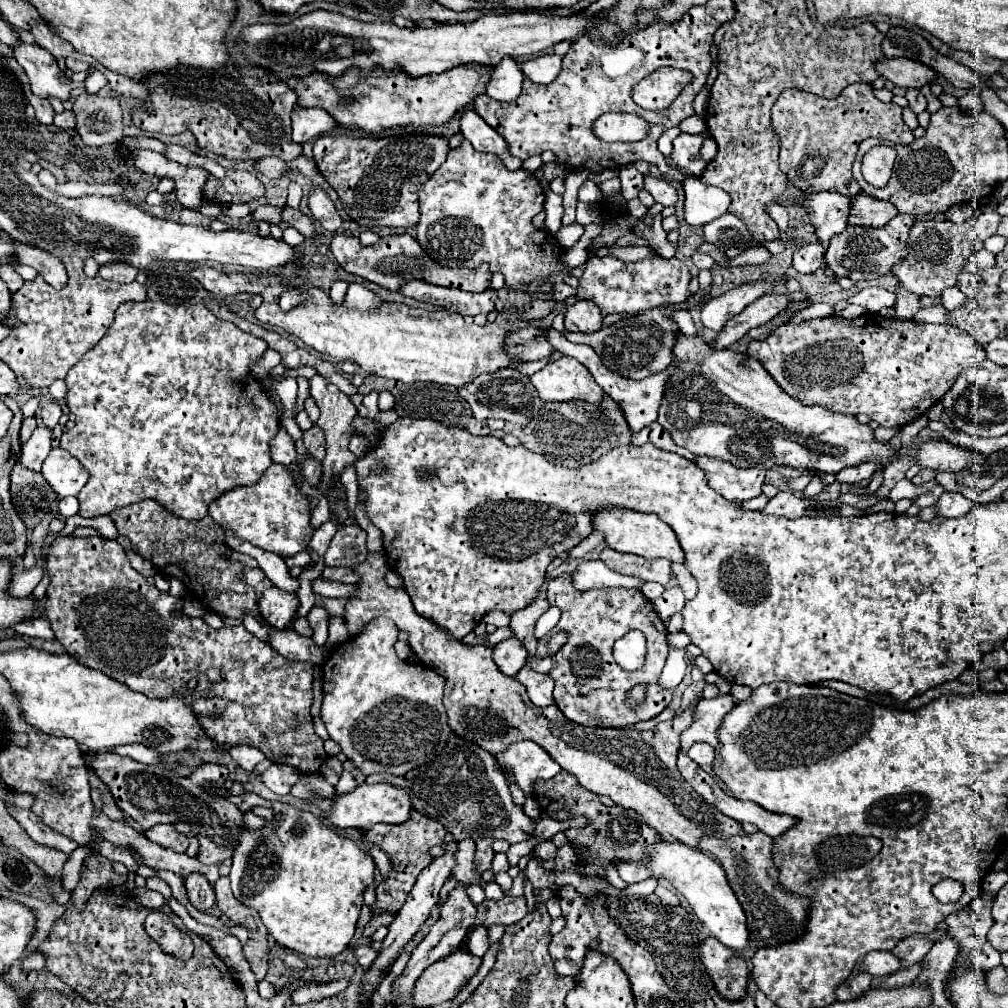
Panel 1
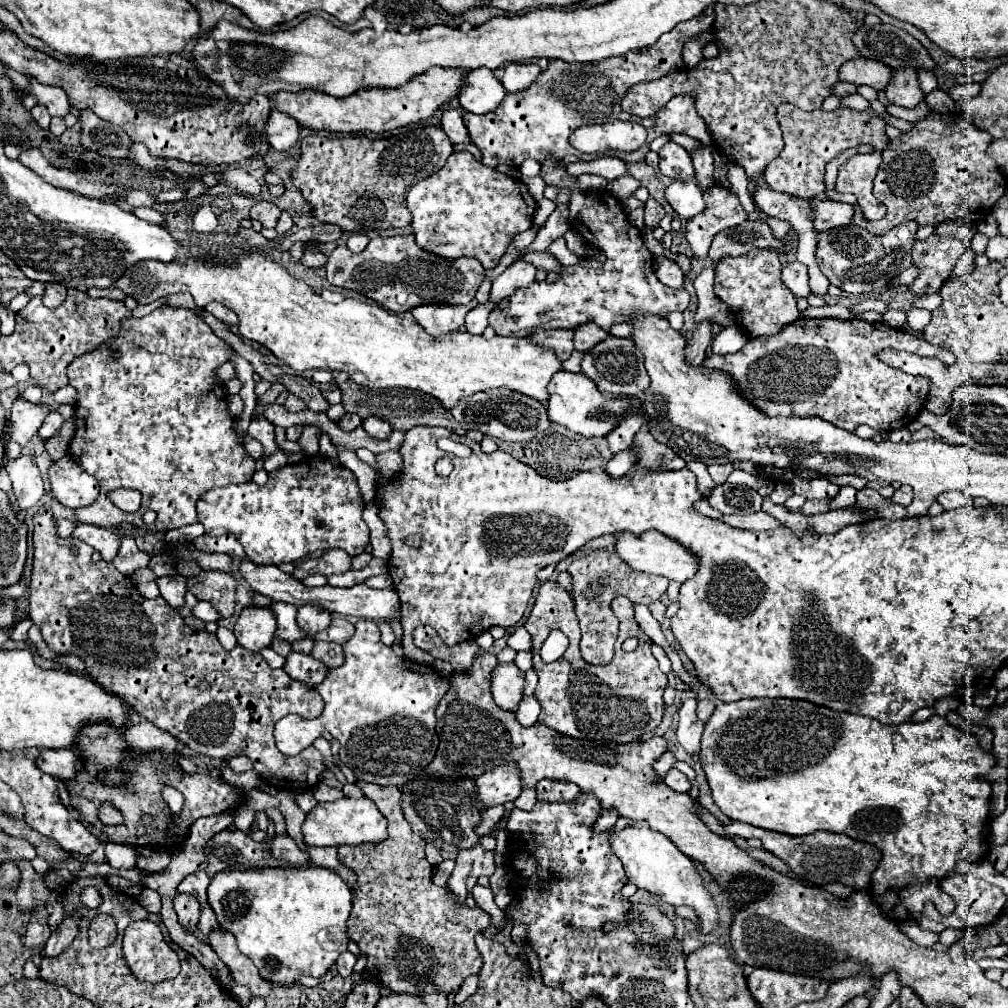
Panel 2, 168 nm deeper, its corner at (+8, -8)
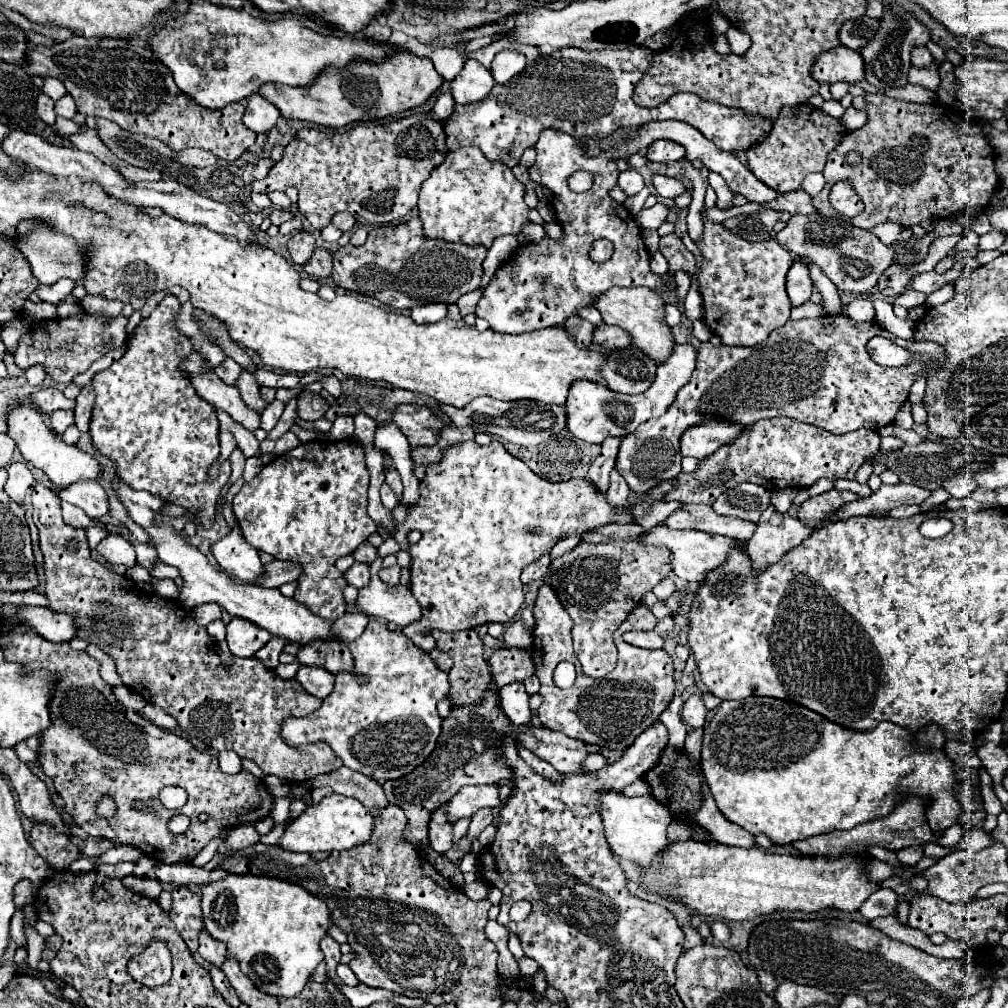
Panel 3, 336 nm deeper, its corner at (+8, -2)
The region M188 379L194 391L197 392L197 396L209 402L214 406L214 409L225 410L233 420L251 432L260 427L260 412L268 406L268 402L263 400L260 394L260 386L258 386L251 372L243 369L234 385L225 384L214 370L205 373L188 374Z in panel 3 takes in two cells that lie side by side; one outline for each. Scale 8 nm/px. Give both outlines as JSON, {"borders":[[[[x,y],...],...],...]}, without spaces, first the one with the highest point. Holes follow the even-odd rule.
{"borders":[[[[243,369],[234,385],[240,392],[241,400],[243,400],[244,404],[248,405],[251,410],[260,413],[268,406],[268,402],[263,400],[260,394],[260,386],[258,386],[251,372]]],[[[214,370],[188,374],[188,379],[197,396],[209,402],[214,409],[225,410],[233,420],[251,432],[260,427],[260,413],[244,404],[236,386],[225,384]]]]}

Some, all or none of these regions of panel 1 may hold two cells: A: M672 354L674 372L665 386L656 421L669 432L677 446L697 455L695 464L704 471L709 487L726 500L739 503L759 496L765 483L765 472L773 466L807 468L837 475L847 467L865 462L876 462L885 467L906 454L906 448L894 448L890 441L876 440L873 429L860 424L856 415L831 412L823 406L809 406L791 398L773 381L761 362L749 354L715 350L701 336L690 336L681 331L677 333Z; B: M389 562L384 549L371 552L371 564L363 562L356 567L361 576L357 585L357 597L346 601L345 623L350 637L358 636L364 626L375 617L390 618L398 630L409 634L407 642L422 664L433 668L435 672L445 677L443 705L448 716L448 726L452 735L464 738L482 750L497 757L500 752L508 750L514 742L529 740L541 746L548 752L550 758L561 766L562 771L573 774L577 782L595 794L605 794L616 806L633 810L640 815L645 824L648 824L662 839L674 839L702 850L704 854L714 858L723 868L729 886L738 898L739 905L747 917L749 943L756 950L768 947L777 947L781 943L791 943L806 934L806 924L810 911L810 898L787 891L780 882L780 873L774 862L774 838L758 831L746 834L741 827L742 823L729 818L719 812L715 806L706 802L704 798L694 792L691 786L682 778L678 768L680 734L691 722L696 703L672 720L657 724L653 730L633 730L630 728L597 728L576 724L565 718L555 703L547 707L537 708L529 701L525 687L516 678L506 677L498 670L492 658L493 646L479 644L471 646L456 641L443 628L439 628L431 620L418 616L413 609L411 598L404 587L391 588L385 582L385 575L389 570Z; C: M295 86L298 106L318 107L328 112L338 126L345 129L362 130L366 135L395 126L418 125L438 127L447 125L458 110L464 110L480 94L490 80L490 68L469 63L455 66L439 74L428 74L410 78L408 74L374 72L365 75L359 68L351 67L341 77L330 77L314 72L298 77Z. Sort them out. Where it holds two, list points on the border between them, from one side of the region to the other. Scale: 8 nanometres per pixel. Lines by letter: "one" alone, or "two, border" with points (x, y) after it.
A: two, border (697, 457), (699, 455), (715, 456), (741, 467), (754, 466), (765, 471)
B: one
C: one

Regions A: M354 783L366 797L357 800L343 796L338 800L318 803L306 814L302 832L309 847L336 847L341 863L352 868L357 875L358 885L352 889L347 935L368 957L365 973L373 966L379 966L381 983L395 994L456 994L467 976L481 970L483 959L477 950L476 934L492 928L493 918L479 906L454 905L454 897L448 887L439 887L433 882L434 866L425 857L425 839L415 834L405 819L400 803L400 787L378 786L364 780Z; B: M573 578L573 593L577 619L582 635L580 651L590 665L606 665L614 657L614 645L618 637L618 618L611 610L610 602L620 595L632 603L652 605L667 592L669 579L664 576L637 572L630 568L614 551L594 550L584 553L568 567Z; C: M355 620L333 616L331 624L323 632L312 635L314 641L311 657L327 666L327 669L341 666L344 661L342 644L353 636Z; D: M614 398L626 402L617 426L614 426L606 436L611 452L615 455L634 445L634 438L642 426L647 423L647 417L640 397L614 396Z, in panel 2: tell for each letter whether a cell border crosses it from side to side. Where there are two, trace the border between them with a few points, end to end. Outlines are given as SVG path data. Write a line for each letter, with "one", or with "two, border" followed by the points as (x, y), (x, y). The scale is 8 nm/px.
A: two, border (365, 797), (374, 803), (386, 819), (387, 835), (380, 841), (343, 844), (337, 848)
B: one
C: two, border (314, 641), (316, 639), (334, 641), (341, 645)
D: one

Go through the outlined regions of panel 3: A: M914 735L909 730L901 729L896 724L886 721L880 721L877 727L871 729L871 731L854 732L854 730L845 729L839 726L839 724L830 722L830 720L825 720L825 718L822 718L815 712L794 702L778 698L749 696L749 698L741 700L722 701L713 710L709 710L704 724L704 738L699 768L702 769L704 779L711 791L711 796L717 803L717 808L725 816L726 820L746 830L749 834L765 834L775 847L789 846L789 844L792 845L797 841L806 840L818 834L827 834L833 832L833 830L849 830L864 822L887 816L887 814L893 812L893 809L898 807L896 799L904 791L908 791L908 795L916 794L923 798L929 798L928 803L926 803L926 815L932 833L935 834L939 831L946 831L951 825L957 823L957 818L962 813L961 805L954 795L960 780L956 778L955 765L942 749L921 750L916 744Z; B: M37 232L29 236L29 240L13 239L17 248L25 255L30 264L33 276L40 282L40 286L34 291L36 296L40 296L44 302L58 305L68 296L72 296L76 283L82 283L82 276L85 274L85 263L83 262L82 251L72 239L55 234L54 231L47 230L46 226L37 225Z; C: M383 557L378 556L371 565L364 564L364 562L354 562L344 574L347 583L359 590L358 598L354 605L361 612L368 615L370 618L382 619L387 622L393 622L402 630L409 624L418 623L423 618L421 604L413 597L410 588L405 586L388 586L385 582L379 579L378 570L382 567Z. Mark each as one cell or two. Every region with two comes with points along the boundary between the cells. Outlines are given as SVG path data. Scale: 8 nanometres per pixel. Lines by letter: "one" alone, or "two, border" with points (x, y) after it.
A: one
B: two, border (76, 282), (69, 277), (61, 277), (54, 283), (40, 284)
C: two, border (370, 565), (369, 583), (367, 586), (358, 589)

